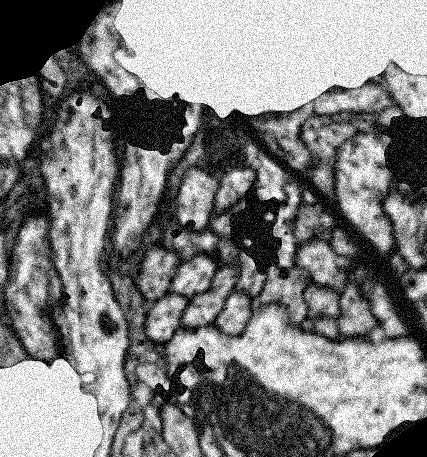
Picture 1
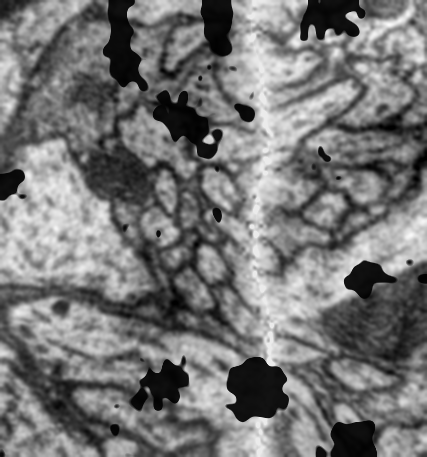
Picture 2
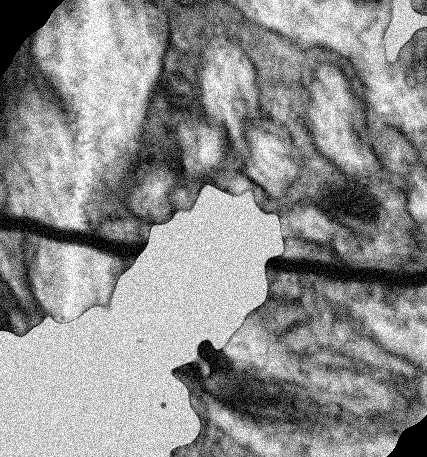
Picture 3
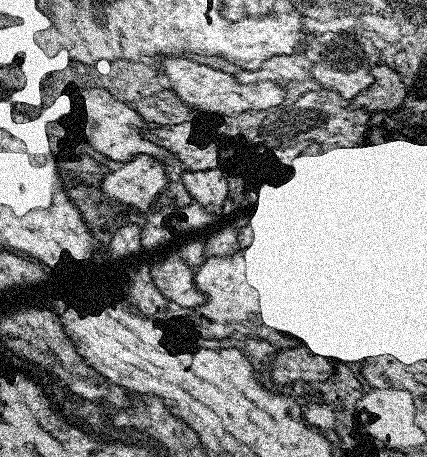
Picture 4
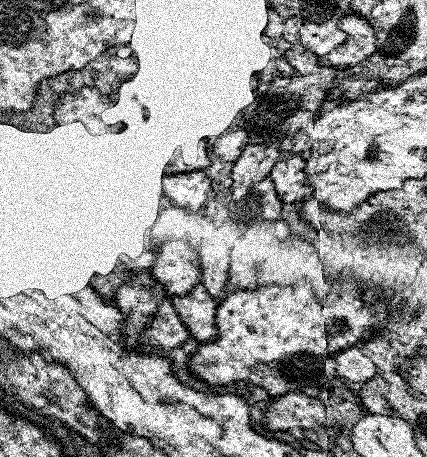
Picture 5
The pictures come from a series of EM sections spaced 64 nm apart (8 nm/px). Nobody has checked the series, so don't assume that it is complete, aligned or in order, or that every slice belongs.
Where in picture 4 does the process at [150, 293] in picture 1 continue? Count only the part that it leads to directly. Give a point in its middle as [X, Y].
[144, 295]

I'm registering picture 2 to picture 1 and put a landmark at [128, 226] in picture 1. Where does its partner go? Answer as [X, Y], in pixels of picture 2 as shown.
[152, 294]

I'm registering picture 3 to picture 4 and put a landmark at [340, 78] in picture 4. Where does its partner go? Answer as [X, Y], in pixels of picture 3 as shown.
[423, 191]

